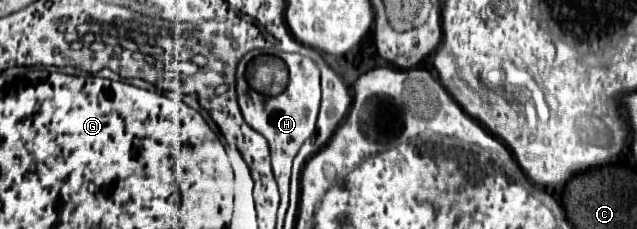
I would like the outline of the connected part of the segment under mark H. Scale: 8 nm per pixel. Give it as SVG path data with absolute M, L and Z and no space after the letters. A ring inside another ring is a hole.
M276 52L276 56L284 58L286 66L290 68L288 90L284 90L280 98L268 98L268 96L256 94L246 84L238 84L238 104L240 104L244 120L268 140L268 146L272 152L272 170L280 188L280 196L282 200L286 200L286 196L290 194L292 160L298 154L304 140L310 138L316 130L316 116L320 108L320 72L318 72L318 66L302 54Z

